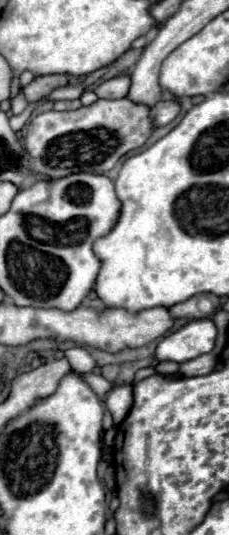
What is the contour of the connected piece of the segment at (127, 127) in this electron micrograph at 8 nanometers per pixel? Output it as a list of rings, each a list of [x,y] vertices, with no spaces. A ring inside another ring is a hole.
[[[130,98],[96,100],[90,106],[66,112],[44,112],[32,118],[24,132],[24,146],[38,174],[46,178],[62,178],[76,172],[108,172],[126,152],[146,144],[154,132],[150,106],[136,104]]]

